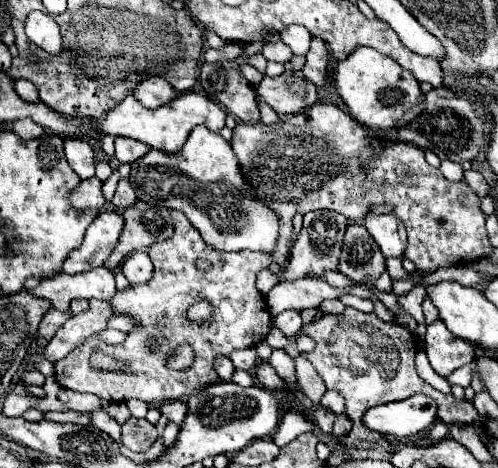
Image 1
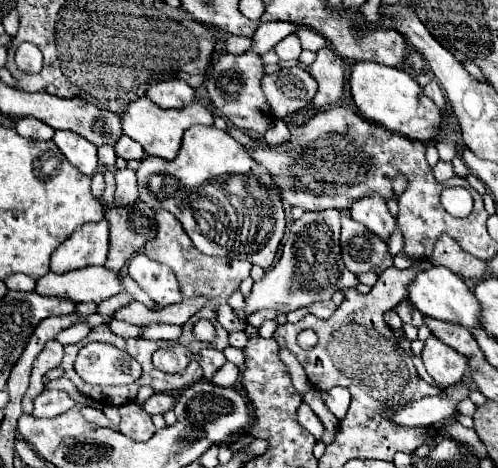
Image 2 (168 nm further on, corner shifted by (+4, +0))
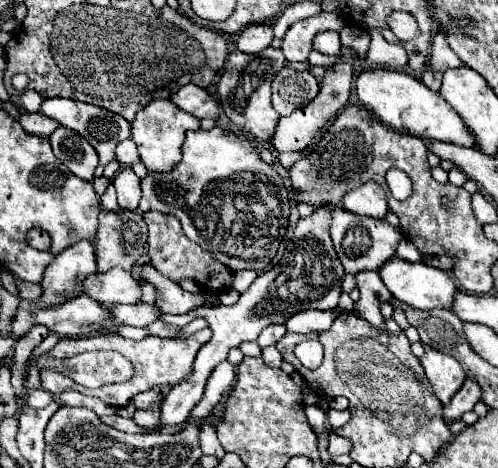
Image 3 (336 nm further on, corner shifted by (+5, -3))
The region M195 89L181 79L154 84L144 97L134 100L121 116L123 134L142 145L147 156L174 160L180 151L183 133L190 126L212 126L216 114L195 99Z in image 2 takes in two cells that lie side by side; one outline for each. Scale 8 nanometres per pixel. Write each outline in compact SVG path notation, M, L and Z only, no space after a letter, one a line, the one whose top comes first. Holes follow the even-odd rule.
M181 79L166 80L154 84L145 96L150 97L152 102L165 109L182 109L195 102L195 89Z
M144 96L128 105L126 112L121 116L121 124L123 134L141 144L147 156L171 161L180 151L185 130L195 125L212 126L215 115L197 101L182 109L165 109L152 102L150 97Z

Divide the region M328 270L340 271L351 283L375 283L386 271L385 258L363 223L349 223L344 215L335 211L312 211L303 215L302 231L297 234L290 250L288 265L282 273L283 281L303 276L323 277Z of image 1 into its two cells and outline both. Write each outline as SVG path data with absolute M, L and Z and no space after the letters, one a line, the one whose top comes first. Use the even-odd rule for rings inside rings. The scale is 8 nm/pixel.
M323 209L303 215L302 231L297 234L291 245L289 262L283 269L281 279L292 281L303 278L303 276L323 277L325 271L338 271L339 256L347 225L349 225L349 222L347 222L346 217L335 211Z
M349 223L347 225L339 256L338 271L343 276L347 276L351 283L361 284L375 283L378 277L386 271L385 258L363 223Z

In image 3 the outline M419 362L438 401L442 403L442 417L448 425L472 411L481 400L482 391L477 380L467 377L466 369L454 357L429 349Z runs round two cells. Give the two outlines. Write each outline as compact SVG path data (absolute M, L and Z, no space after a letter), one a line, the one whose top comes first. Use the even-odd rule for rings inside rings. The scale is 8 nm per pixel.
M436 349L425 351L419 358L425 376L430 381L438 401L449 404L451 397L461 389L467 378L466 369L454 357Z
M467 377L461 386L461 389L451 397L449 404L442 404L442 417L448 425L453 421L461 419L468 411L472 411L473 407L481 400L482 391L472 377Z

